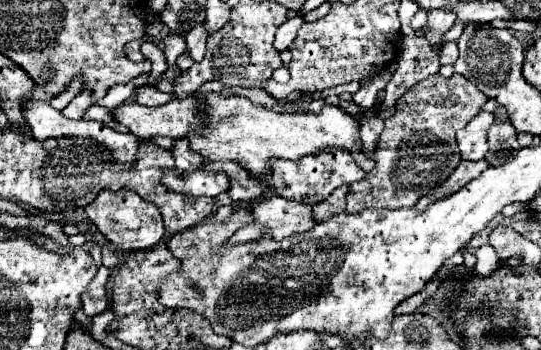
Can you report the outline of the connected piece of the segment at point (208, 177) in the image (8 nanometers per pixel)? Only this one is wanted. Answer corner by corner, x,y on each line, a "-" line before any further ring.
166,171
164,177
166,187
178,191
178,193
190,193
194,197
218,197
220,193
226,193
230,189
230,179
224,171
194,171
186,173
184,177
176,177
172,171

